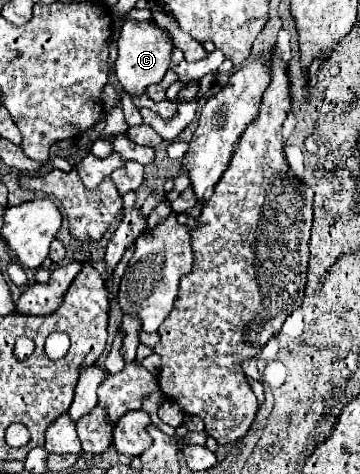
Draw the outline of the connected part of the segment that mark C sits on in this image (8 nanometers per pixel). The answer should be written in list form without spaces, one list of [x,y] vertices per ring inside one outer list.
[[[125,19],[123,27],[121,27],[121,35],[119,35],[119,57],[117,57],[117,65],[115,65],[115,73],[117,73],[117,79],[121,81],[123,89],[127,93],[141,95],[147,85],[159,83],[169,69],[171,49],[173,49],[173,45],[171,45],[169,37],[155,25],[145,23],[145,21],[139,23],[133,19]]]

